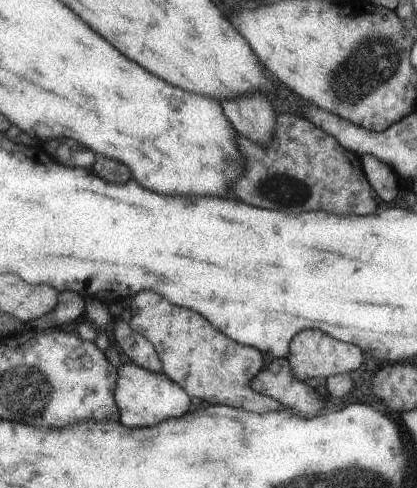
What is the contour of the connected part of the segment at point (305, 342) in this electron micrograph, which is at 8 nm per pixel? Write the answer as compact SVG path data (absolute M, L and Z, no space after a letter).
M302 330L291 338L286 359L290 363L292 374L300 381L315 376L326 378L330 375L356 371L356 368L362 364L360 349L356 345L336 340L319 330Z

